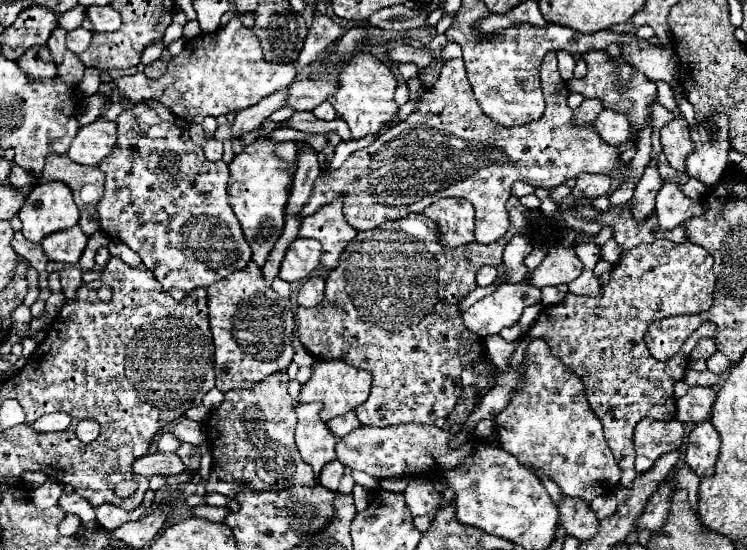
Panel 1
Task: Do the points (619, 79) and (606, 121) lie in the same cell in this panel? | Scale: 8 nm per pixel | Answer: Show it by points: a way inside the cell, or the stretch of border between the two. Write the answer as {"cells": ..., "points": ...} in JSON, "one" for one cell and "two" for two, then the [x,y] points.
{"cells":"two","points":[[604,109],[607,109],[608,111],[615,111],[620,113],[620,115],[627,116],[628,123],[630,123],[630,142]]}

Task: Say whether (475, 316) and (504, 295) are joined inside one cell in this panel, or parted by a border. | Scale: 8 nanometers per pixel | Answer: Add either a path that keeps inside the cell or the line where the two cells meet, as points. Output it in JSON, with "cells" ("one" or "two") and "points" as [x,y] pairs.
{"cells":"one","points":[[502,312]]}

